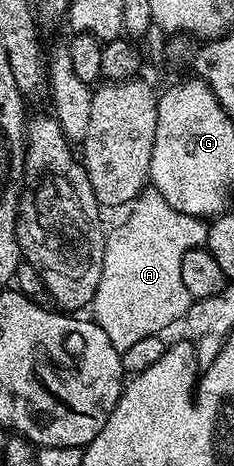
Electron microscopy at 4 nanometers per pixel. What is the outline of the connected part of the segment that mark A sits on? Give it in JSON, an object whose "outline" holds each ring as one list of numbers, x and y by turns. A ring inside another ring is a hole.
{"outline":[[154,188,144,189,130,210,131,215,115,231,107,234,101,284,97,284,93,303,94,322,121,352,145,336,162,335,166,326,173,325,178,318,180,321,186,315,193,299,189,288,185,288,181,280,181,260,187,250,198,249,206,243,208,227,204,219,189,216,170,206,165,196,158,194]]}

